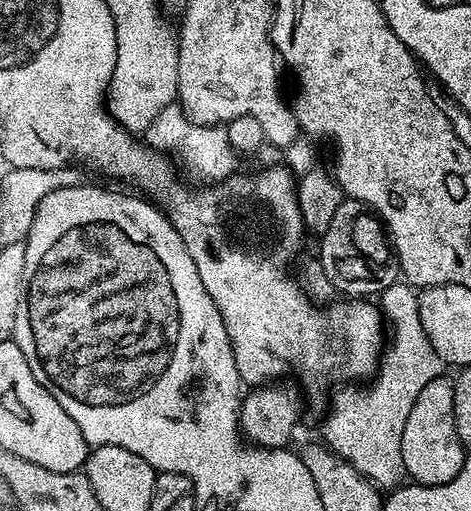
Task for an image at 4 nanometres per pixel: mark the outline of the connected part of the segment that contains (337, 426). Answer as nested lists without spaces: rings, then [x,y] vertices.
[[[398,284],[387,285],[380,295],[380,308],[388,326],[388,344],[379,360],[377,373],[365,387],[354,383],[341,386],[322,423],[325,446],[344,458],[352,468],[359,469],[382,491],[393,490],[403,480],[401,477],[406,473],[402,458],[404,423],[408,423],[408,415],[420,391],[444,373],[440,355],[436,355],[432,343],[428,343],[424,323],[420,323],[418,293],[409,284]]]

